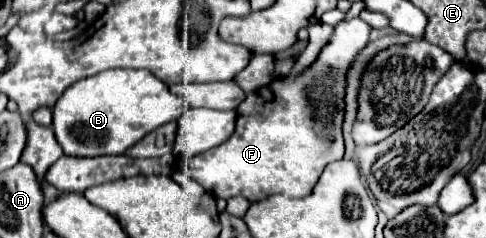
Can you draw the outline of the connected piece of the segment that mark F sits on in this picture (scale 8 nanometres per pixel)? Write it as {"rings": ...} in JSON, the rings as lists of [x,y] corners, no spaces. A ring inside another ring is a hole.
{"rings":[[[361,18],[339,22],[327,46],[319,52],[317,60],[297,76],[279,76],[271,84],[247,92],[245,100],[237,106],[237,126],[229,140],[193,156],[189,162],[189,176],[193,176],[209,194],[229,200],[243,196],[249,202],[261,202],[267,196],[281,194],[287,198],[305,198],[311,194],[321,172],[327,164],[343,160],[343,118],[345,118],[345,86],[347,72],[353,60],[369,42],[371,26]]]}

